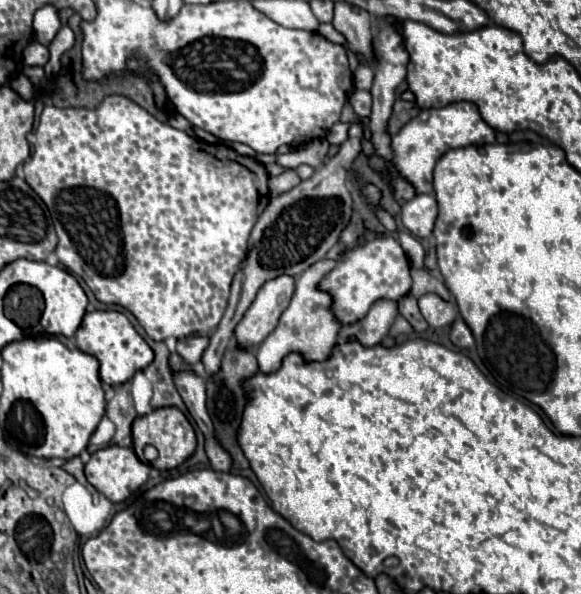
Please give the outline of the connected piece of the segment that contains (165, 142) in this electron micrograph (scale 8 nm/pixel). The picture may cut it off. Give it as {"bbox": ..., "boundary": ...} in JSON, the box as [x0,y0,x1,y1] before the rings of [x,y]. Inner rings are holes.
{"bbox":[24,96,270,340],"boundary":[[[106,96],[96,110],[46,106],[40,116],[40,124],[36,128],[36,152],[32,154],[32,160],[28,158],[24,162],[24,172],[26,172],[26,182],[46,202],[46,206],[50,210],[50,216],[52,216],[52,222],[54,222],[54,228],[58,234],[58,246],[56,246],[58,260],[72,274],[80,276],[100,302],[118,304],[118,306],[124,306],[126,310],[130,310],[136,316],[136,320],[140,322],[140,326],[146,330],[146,334],[154,340],[164,340],[168,336],[182,340],[182,338],[196,334],[196,332],[204,334],[204,336],[212,334],[210,330],[214,330],[218,326],[218,322],[226,310],[234,274],[238,272],[238,266],[246,258],[250,230],[254,228],[254,222],[260,218],[262,210],[268,206],[268,200],[270,200],[268,172],[256,158],[242,156],[224,144],[208,144],[208,142],[202,142],[202,140],[182,132],[182,130],[176,130],[170,124],[156,120],[150,112],[140,108],[130,98]],[[116,208],[118,208],[118,224],[112,226],[112,214],[116,214]]]}

